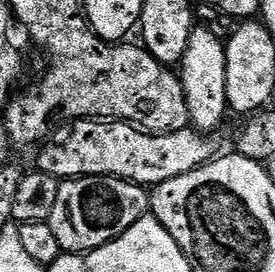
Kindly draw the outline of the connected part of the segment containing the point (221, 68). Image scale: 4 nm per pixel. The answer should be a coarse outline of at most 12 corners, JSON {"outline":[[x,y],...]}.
{"outline":[[192,27],[177,68],[200,133],[228,115],[227,50]]}

